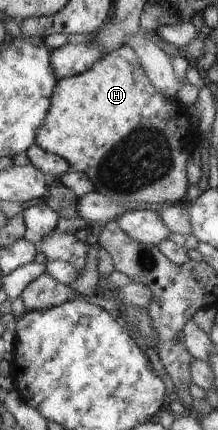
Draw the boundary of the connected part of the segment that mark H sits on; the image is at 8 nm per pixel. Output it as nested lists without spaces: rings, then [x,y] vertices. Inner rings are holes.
[[[122,45],[118,49],[102,55],[102,57],[98,58],[96,63],[93,63],[93,66],[85,70],[84,73],[58,79],[50,96],[50,105],[48,111],[45,113],[45,119],[42,120],[41,124],[37,127],[35,144],[48,153],[64,158],[70,164],[71,171],[83,173],[91,181],[94,191],[104,194],[114,203],[134,203],[146,206],[184,203],[187,196],[187,189],[189,188],[186,164],[188,163],[190,153],[200,144],[198,136],[195,135],[196,123],[194,122],[191,111],[183,109],[178,101],[169,100],[152,85],[152,82],[146,77],[144,68],[138,61],[136,51],[137,49],[132,46]]]

